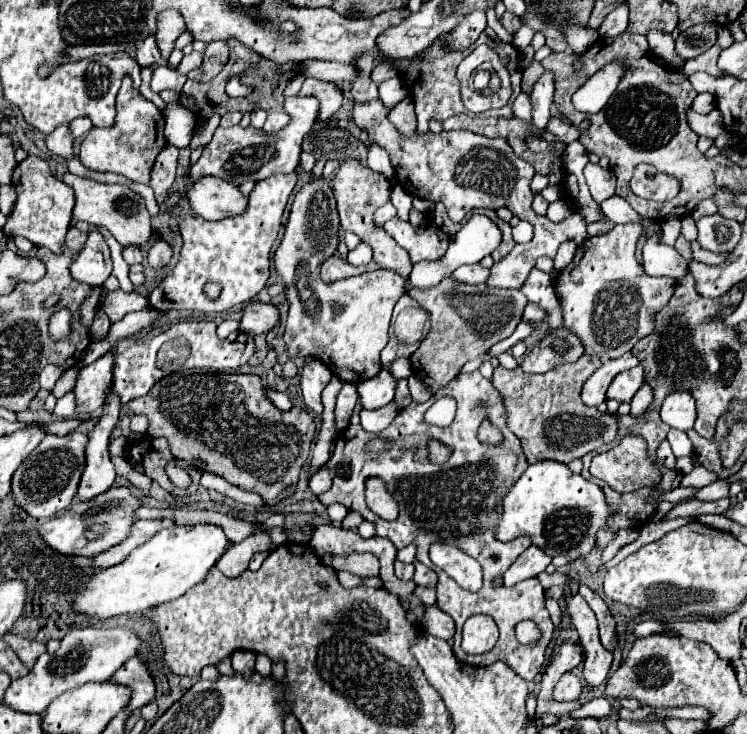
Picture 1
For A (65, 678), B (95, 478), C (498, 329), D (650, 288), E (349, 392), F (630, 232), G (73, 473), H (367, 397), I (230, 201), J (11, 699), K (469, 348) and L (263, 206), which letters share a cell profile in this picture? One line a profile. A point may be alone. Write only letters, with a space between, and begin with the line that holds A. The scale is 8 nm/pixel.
A J
B
C K
D F
E
G
H
I
L

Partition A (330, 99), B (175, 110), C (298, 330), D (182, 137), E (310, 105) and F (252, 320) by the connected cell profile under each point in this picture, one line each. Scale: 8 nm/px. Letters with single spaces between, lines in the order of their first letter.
A
B D
C
E
F

